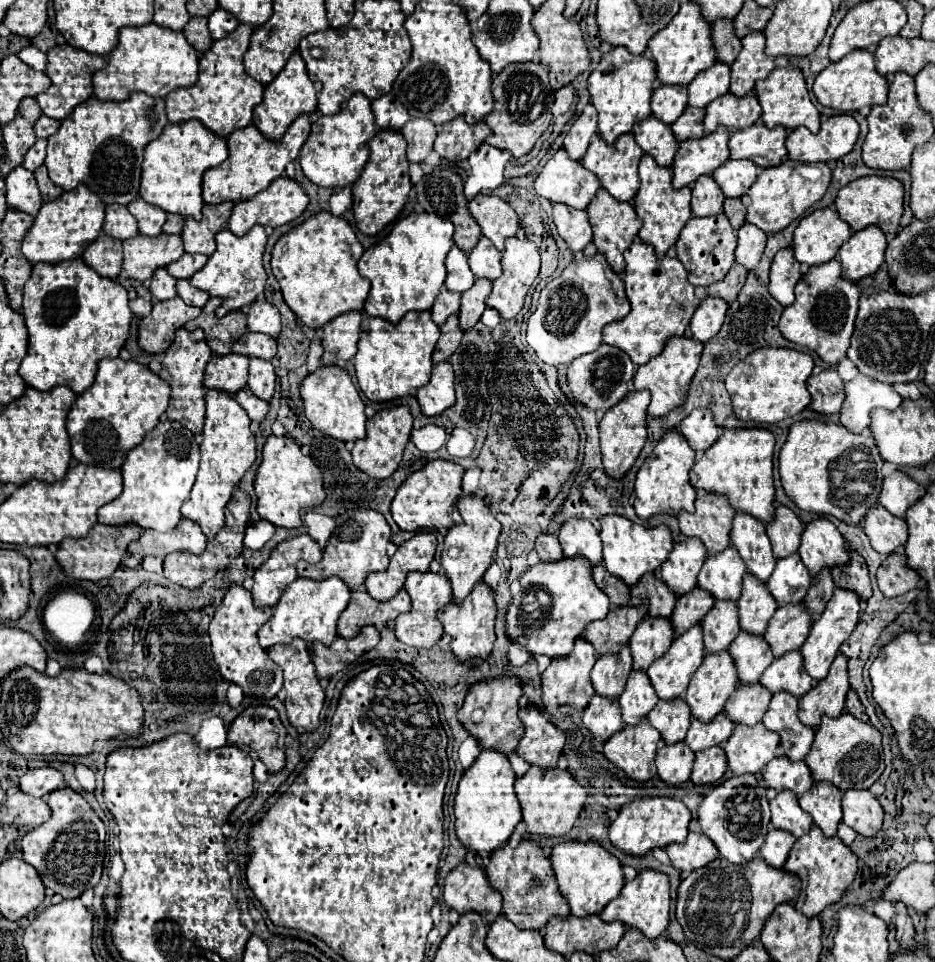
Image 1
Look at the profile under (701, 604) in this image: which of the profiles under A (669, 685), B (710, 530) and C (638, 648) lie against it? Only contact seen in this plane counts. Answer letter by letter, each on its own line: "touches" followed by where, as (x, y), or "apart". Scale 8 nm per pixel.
A: touches (687, 628)
B: apart
C: touches (672, 626)

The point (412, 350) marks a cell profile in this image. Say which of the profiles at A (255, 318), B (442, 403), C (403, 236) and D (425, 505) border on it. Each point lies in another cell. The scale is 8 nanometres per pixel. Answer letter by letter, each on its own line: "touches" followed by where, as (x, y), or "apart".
A: apart
B: touches (428, 381)
C: touches (400, 319)
D: apart

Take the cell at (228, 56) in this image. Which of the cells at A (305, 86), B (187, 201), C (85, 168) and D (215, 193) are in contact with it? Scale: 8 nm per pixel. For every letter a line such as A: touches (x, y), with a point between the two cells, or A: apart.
A: touches (257, 104)
B: touches (202, 124)
C: touches (165, 110)
D: touches (238, 128)

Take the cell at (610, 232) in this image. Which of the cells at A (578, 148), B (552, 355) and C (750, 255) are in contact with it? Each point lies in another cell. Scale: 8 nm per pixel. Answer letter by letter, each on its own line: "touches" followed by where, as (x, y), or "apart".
A: apart
B: touches (608, 263)
C: apart

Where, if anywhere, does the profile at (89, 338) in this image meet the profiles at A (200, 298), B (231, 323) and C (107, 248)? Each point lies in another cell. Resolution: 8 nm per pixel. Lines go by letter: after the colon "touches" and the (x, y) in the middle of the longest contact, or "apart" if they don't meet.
A: apart
B: apart
C: touches (96, 270)

